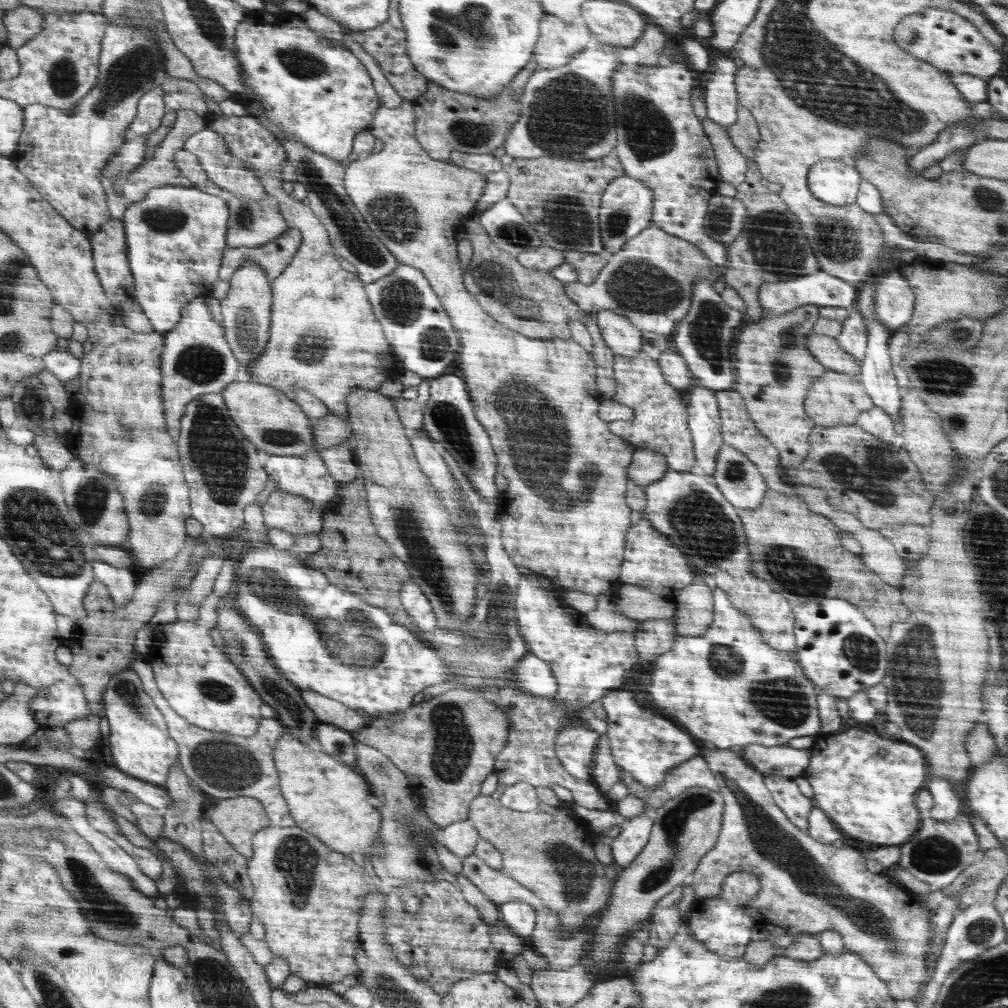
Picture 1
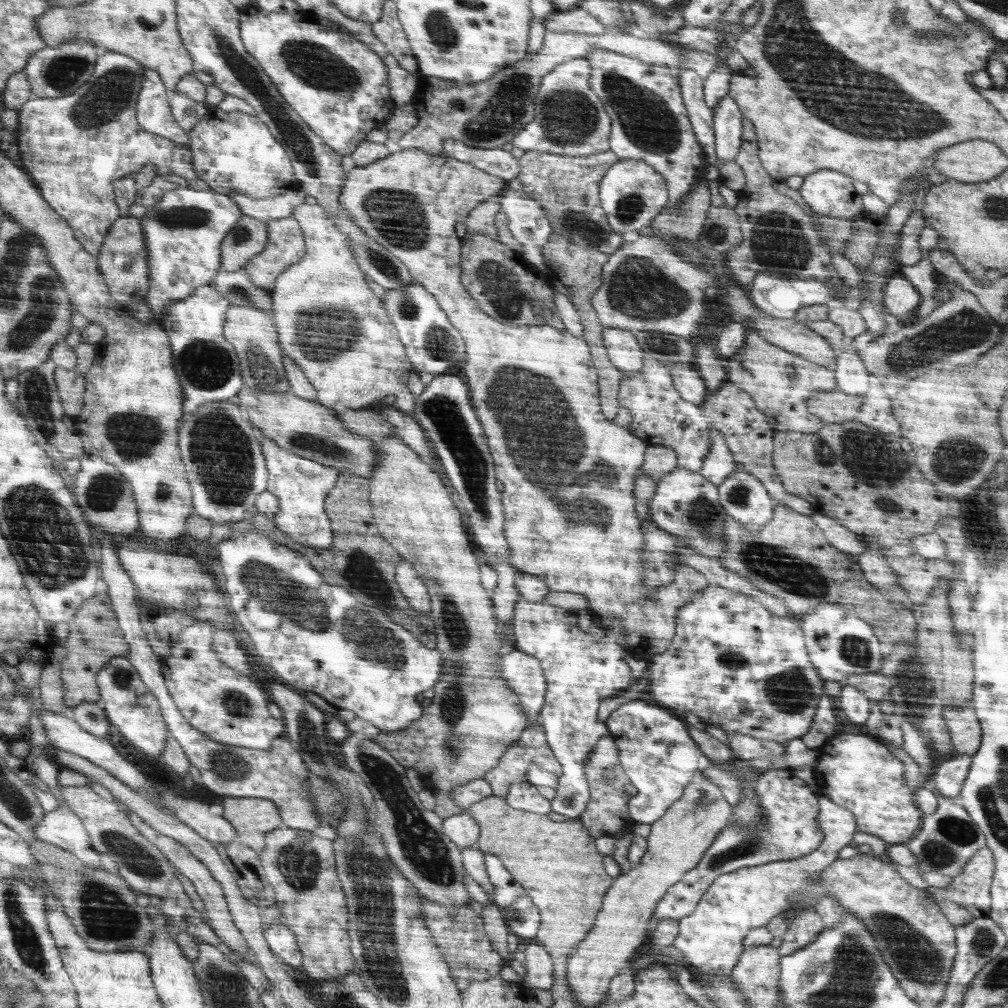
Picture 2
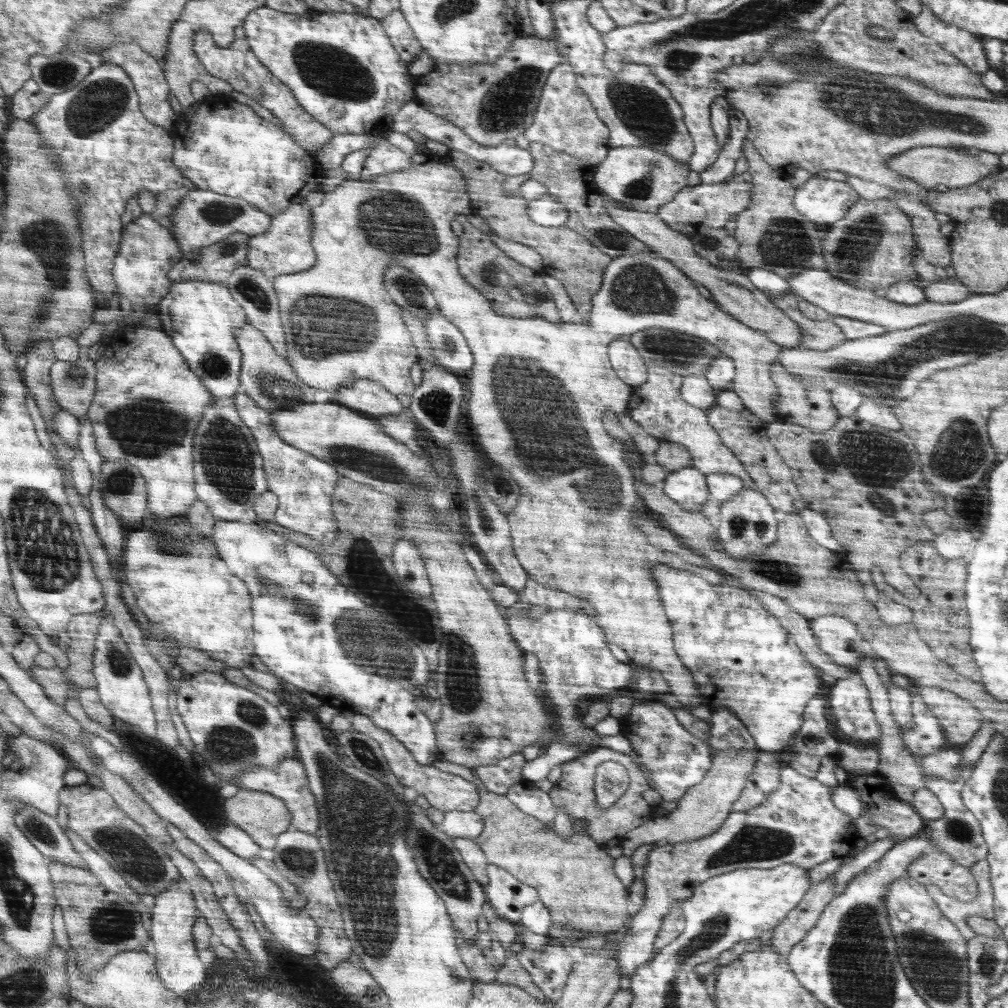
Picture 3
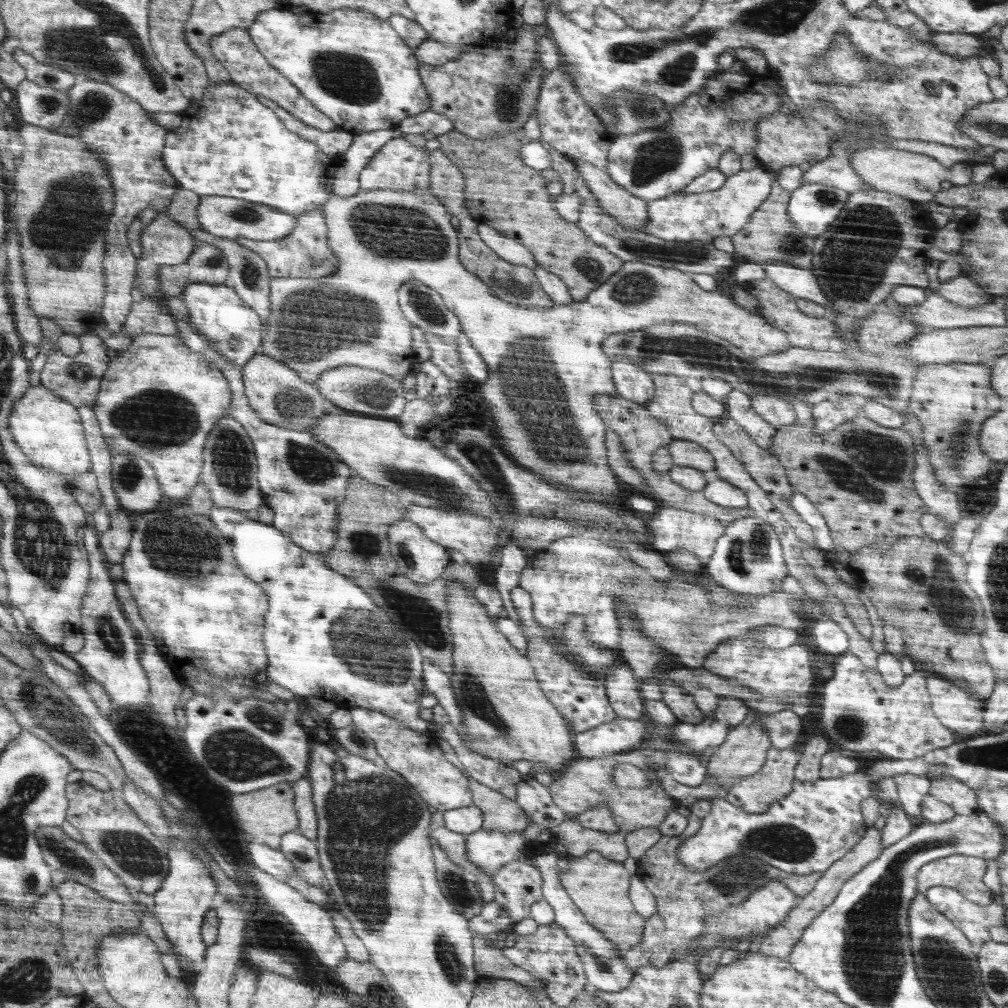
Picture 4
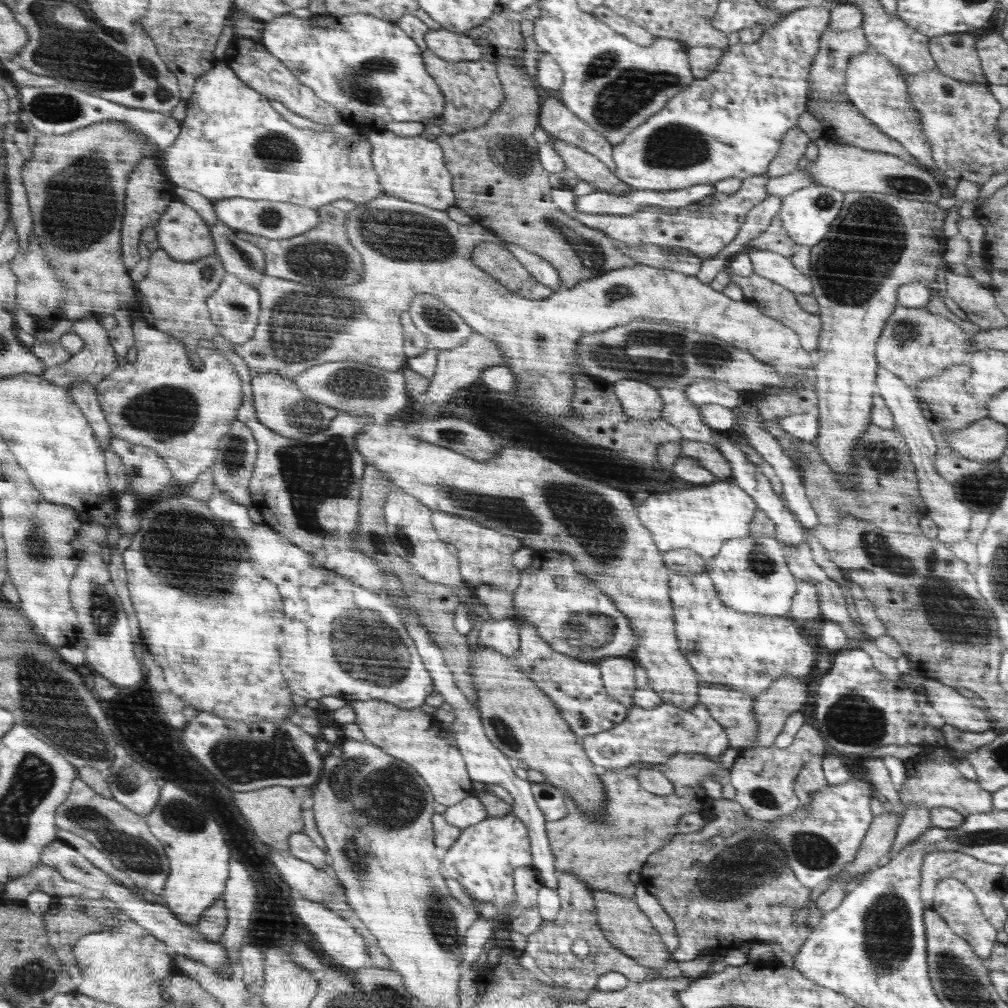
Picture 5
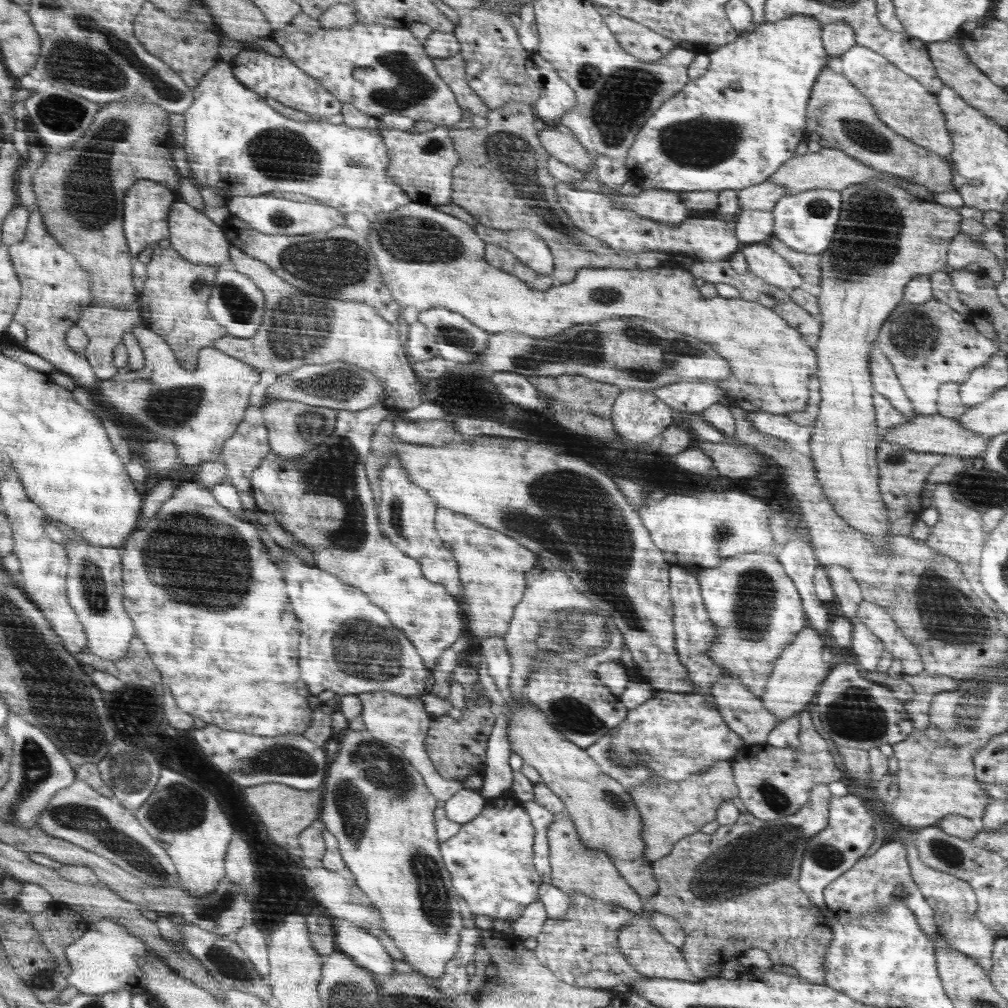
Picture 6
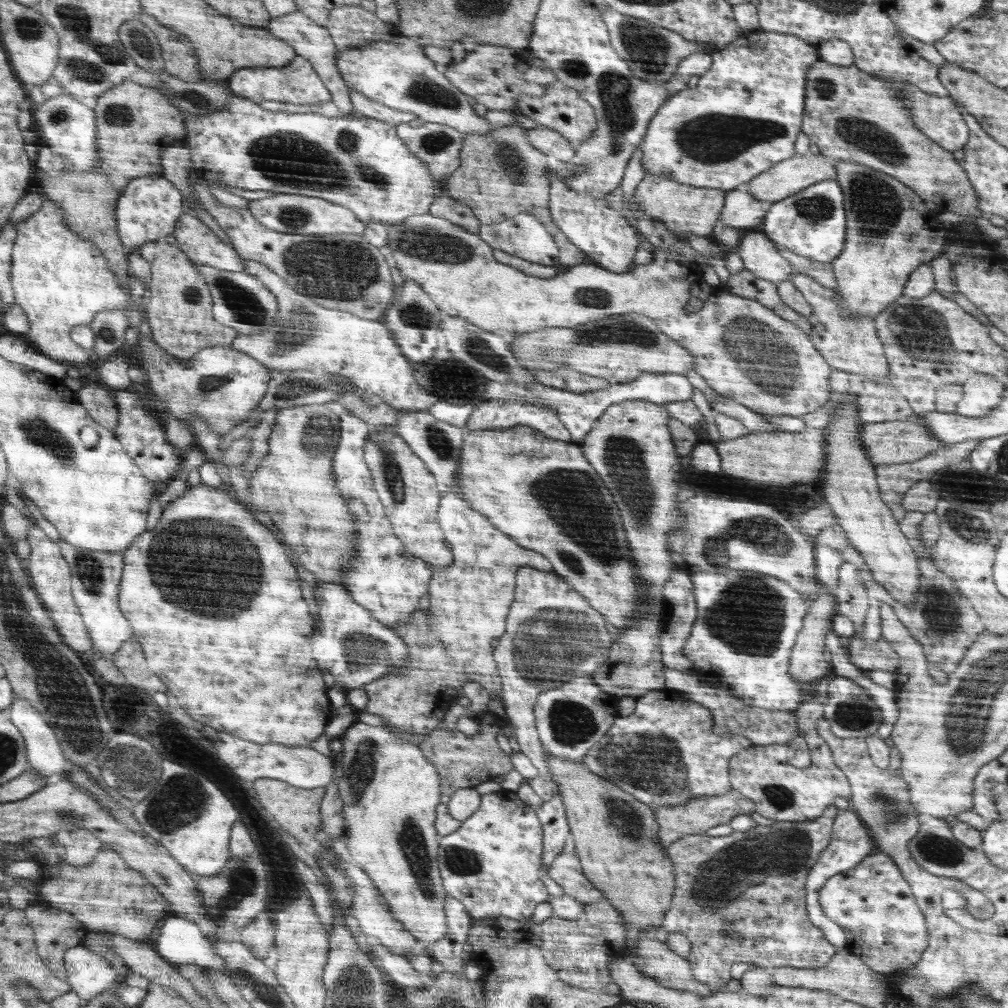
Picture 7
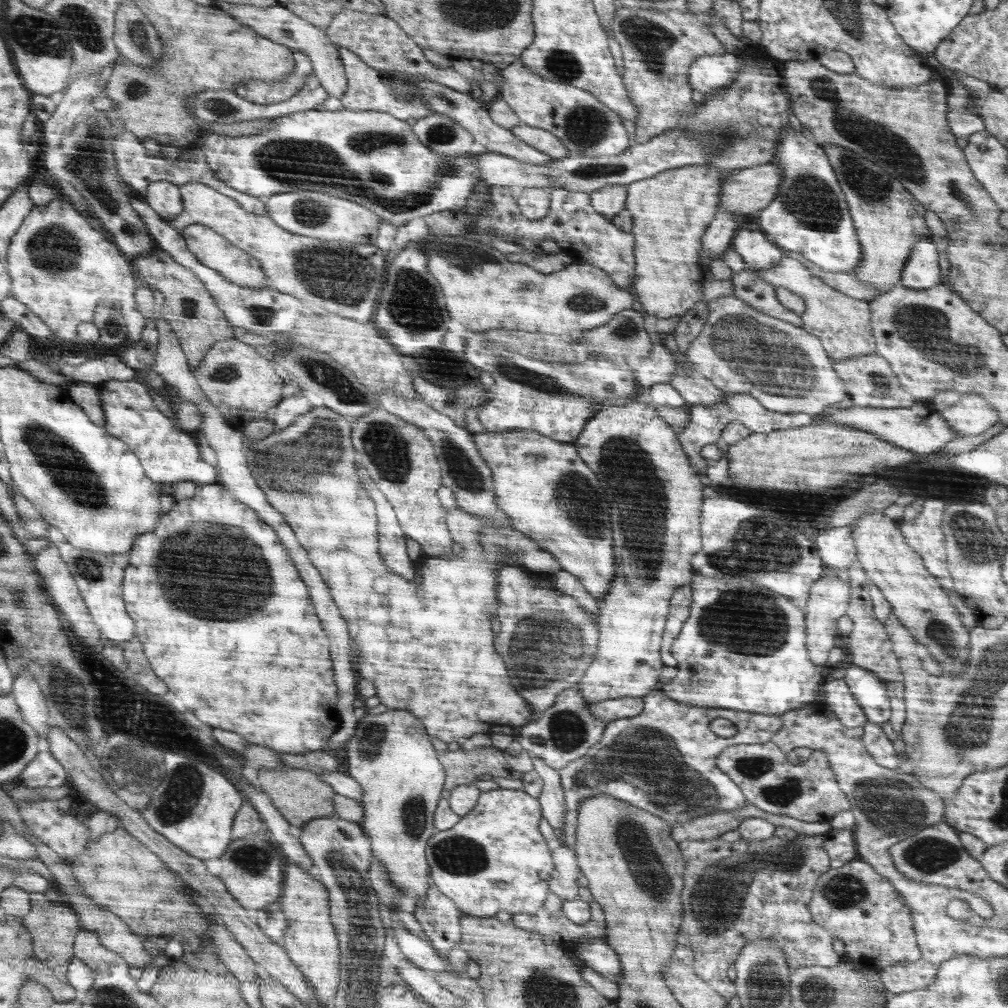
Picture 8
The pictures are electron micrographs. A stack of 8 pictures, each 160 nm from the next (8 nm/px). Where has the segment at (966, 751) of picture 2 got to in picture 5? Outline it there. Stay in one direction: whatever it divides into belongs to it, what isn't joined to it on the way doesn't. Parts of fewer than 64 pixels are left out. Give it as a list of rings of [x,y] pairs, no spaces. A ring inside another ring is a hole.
[[[926,679],[924,691],[928,701],[944,718],[945,724],[976,733],[990,731],[992,728],[984,710],[975,706],[971,699],[958,693],[955,688],[942,684],[937,679]]]

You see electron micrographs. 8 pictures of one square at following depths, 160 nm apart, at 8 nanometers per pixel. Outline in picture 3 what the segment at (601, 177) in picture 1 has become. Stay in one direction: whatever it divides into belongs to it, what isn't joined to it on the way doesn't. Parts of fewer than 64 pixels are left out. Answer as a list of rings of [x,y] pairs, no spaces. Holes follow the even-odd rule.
[[[530,143],[527,150],[534,160],[533,170],[529,172],[530,179],[542,182],[546,186],[547,195],[566,207],[569,217],[565,225],[569,229],[574,229],[611,258],[654,254],[649,245],[626,232],[617,221],[612,219],[606,207],[605,198],[597,188],[596,170],[598,167],[580,162],[577,157],[553,150],[544,144]]]

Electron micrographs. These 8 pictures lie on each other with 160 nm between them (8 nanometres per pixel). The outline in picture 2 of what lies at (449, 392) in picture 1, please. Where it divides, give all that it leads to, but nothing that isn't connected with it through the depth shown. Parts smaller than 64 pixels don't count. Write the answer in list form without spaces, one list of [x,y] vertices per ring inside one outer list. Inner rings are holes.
[[[435,376],[416,397],[415,407],[412,416],[423,426],[425,435],[433,445],[438,459],[439,467],[446,473],[454,492],[458,494],[460,506],[467,515],[468,525],[474,533],[476,546],[480,548],[480,553],[485,562],[495,562],[498,558],[510,561],[509,544],[504,536],[505,512],[501,499],[501,492],[496,487],[495,465],[481,422],[477,419],[477,414],[470,399],[469,388],[458,376]]]

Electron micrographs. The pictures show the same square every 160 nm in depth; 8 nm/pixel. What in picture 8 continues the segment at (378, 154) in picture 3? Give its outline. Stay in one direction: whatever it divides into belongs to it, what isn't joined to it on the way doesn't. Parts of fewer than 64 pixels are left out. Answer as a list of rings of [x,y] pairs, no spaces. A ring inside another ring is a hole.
[[[430,113],[426,118],[411,122],[414,136],[442,158],[456,158],[470,154],[474,144],[473,134],[460,124],[440,113]]]

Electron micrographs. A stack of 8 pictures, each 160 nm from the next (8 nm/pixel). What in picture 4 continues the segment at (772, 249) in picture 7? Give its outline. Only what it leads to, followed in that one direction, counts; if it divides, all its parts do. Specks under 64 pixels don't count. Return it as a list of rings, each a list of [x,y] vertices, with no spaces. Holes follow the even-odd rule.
[[[772,262],[763,266],[766,276],[779,286],[782,290],[789,292],[792,296],[811,300],[821,304],[828,309],[828,295],[821,288],[817,277],[812,274],[811,269],[794,267],[784,262]]]

